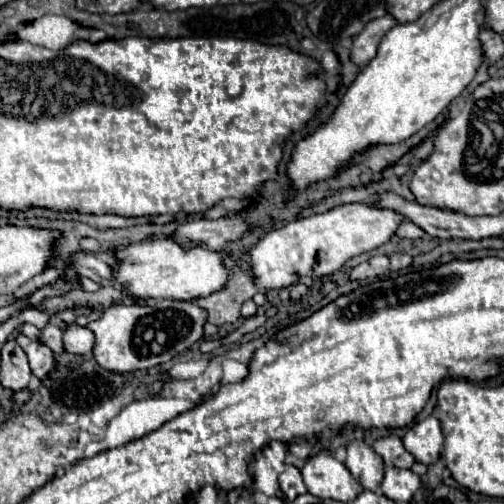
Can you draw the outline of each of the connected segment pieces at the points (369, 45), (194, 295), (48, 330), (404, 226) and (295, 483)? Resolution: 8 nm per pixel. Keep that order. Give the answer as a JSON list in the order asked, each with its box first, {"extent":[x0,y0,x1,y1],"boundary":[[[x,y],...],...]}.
[{"extent":[351,17,397,67],"boundary":[[[379,17],[375,21],[369,21],[369,25],[353,39],[353,47],[351,47],[351,59],[353,63],[357,63],[359,67],[367,65],[375,55],[377,55],[377,45],[383,39],[383,35],[397,25],[395,17]]]},{"extent":[113,237,229,301],"boundary":[[[173,237],[151,239],[131,243],[115,251],[117,267],[113,277],[123,291],[133,299],[171,299],[171,301],[193,301],[221,291],[227,285],[229,269],[225,267],[223,251],[209,251],[197,247],[183,247]]]},{"extent":[41,325,63,353],"boundary":[[[47,325],[43,331],[41,331],[41,343],[47,345],[53,353],[63,353],[63,343],[61,343],[61,337],[63,337],[63,331],[55,325]]]},{"extent":[395,221,423,239],"boundary":[[[401,221],[401,225],[397,227],[395,235],[403,237],[403,239],[419,239],[419,237],[423,237],[423,229],[413,225],[411,221]]]},{"extent":[279,465,307,501],"boundary":[[[287,465],[285,473],[279,477],[279,487],[281,487],[283,495],[287,497],[287,501],[293,501],[297,495],[303,495],[307,491],[299,469],[293,465]]]}]

